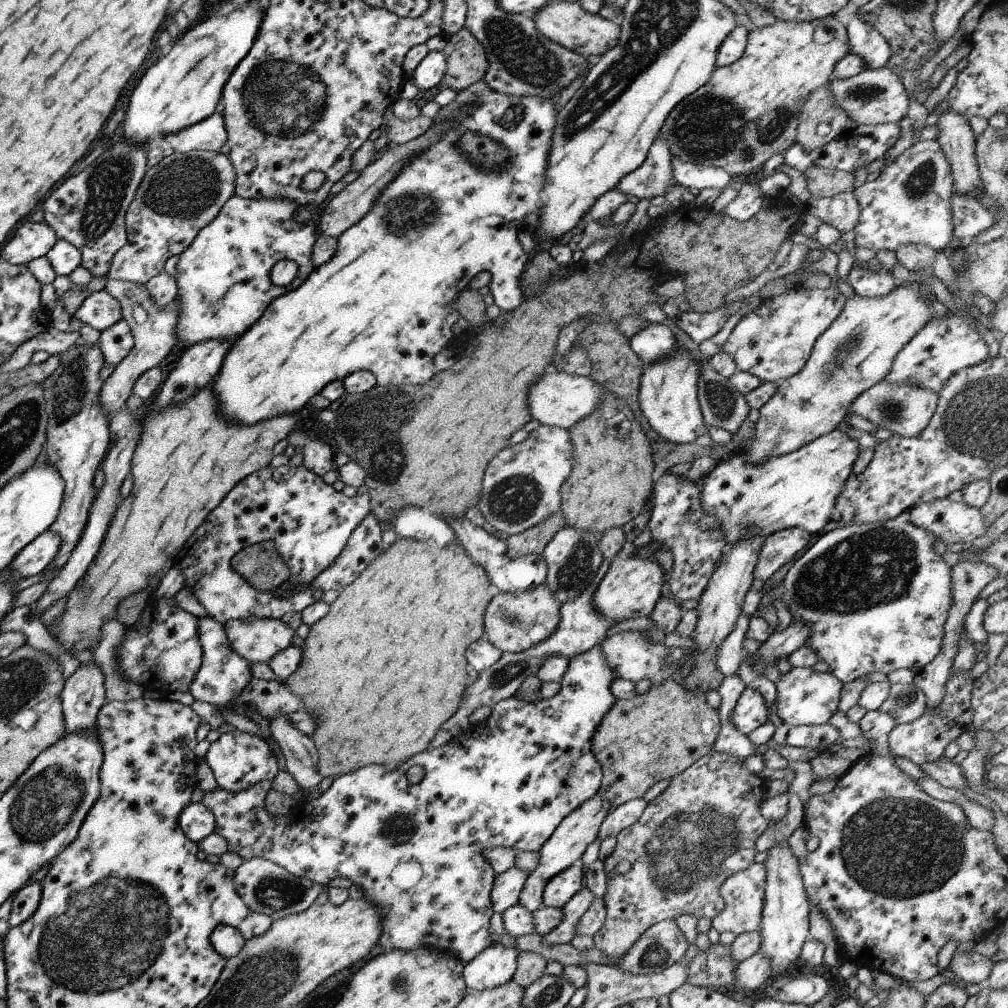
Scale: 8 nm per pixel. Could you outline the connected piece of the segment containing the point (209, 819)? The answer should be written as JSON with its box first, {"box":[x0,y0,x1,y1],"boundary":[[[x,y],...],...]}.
{"box":[178,802,215,843],"boundary":[[[201,802],[188,804],[178,818],[178,824],[184,836],[192,842],[198,843],[215,831],[214,813]]]}

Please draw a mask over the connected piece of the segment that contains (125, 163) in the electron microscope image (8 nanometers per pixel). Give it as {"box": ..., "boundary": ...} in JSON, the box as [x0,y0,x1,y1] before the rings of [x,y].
{"box":[42,140,147,278],"boundary":[[[123,140],[102,152],[86,170],[82,170],[78,176],[70,176],[64,180],[50,196],[44,200],[42,210],[44,222],[56,233],[58,239],[66,240],[80,250],[82,254],[81,266],[86,268],[94,278],[108,276],[112,259],[116,252],[127,243],[127,228],[125,216],[130,203],[144,174],[147,171],[147,150],[142,145],[136,145],[128,140]]]}

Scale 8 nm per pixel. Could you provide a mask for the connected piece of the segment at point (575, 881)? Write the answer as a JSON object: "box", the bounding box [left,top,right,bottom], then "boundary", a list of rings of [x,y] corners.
{"box":[542,861,584,908],"boundary":[[[581,861],[562,870],[552,880],[548,880],[542,894],[543,904],[547,907],[563,908],[563,906],[584,886],[584,866]]]}

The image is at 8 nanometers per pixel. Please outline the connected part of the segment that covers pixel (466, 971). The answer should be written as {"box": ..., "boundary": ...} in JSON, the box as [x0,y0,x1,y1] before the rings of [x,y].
{"box":[463,943,519,991],"boundary":[[[494,943],[463,965],[463,979],[469,991],[490,990],[513,980],[519,950]]]}

